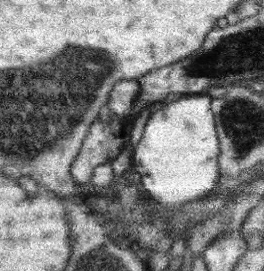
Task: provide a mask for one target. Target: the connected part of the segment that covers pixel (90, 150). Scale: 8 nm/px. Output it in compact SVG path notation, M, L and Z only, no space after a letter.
M96 120L88 134L84 136L80 152L71 164L70 174L78 184L91 183L92 171L103 164L110 163L120 153L123 145L111 133L110 123Z

